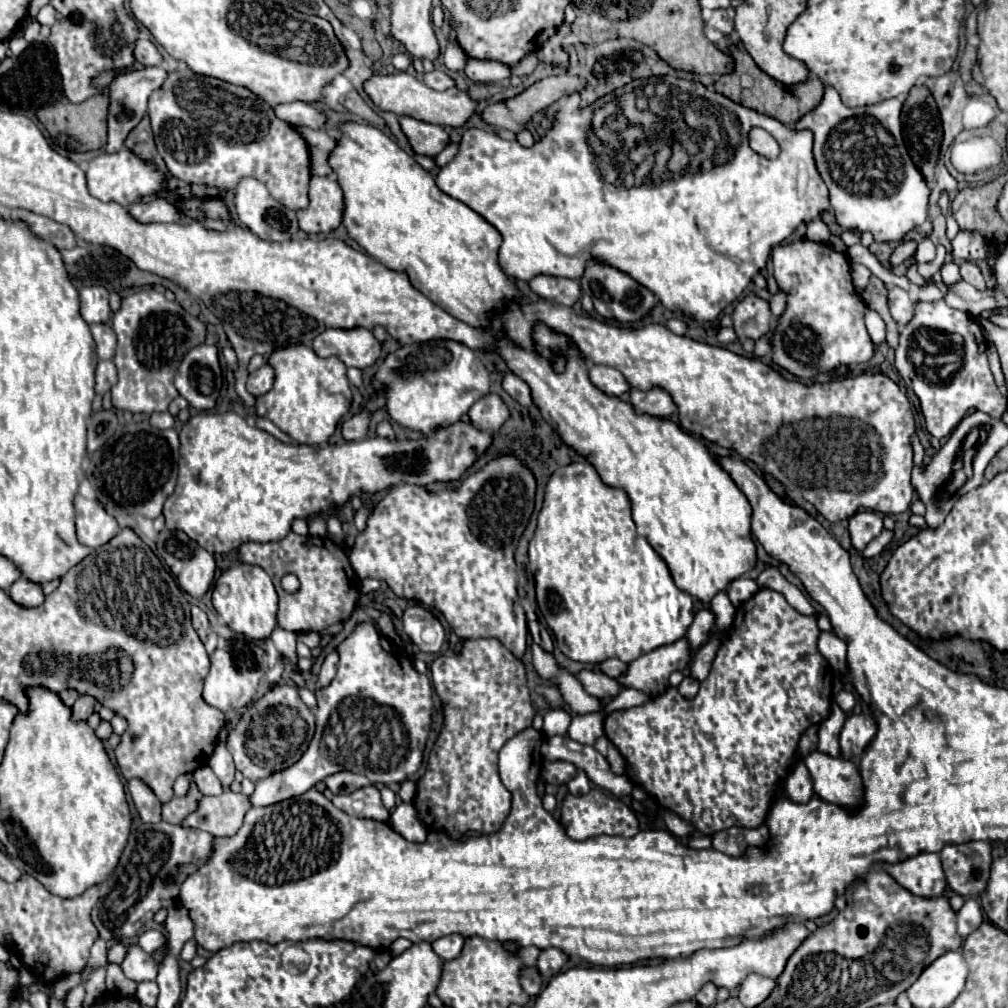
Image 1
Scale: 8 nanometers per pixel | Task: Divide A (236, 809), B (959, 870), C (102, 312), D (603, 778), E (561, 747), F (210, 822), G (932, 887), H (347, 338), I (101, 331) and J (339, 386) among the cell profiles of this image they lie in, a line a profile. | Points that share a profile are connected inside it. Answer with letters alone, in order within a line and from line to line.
A F
B
C
D E
G
H
I
J

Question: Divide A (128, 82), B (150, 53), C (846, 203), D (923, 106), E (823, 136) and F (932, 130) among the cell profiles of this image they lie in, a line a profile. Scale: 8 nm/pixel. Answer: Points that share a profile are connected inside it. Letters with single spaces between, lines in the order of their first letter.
A
B
C E
D F

